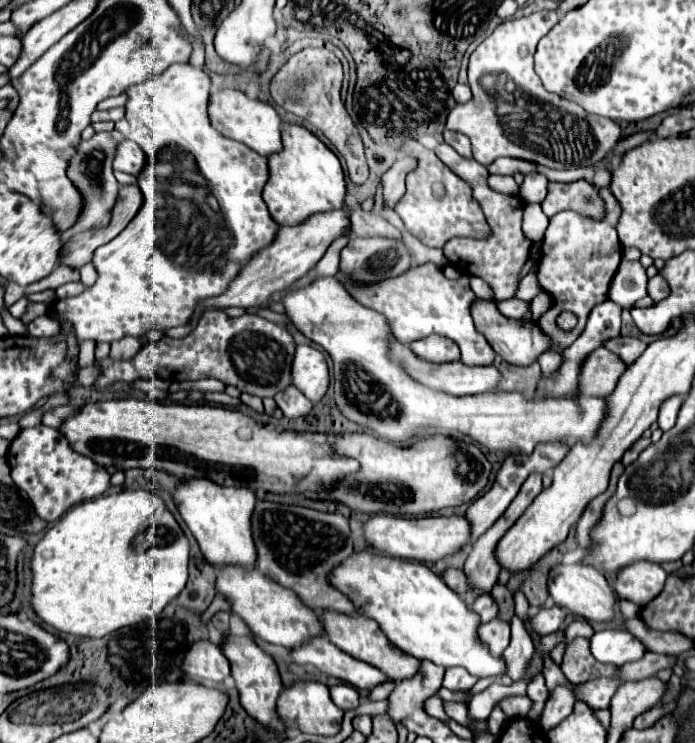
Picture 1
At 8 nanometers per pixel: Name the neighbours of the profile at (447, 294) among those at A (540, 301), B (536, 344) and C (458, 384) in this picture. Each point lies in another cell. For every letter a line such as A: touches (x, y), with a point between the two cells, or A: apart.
A: apart
B: touches (480, 330)
C: touches (475, 365)

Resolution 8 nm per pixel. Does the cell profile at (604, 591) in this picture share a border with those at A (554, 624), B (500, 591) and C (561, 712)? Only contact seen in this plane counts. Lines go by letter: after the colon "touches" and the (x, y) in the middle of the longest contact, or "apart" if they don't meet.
A: touches (562, 608)
B: apart
C: apart

